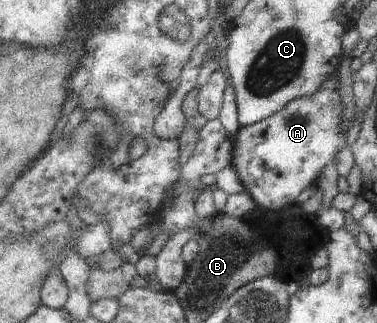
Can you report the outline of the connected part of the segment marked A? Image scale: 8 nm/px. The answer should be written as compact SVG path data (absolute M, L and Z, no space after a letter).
M336 74L313 96L296 98L264 121L239 127L234 135L233 169L244 185L245 191L254 197L259 206L273 211L284 209L294 199L298 199L298 195L304 189L316 184L322 169L335 161L342 149L349 147L348 133L342 129L344 109L346 107L342 103L342 81Z

